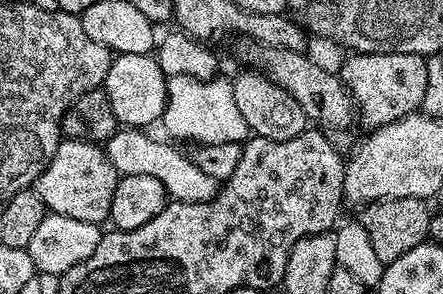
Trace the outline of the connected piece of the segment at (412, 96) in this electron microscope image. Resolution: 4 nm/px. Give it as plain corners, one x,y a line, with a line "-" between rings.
377,53
376,55
348,54
343,63
341,78
351,98
355,100
358,118
367,129
384,127
394,119
404,119
420,110
425,96
427,60
413,53

